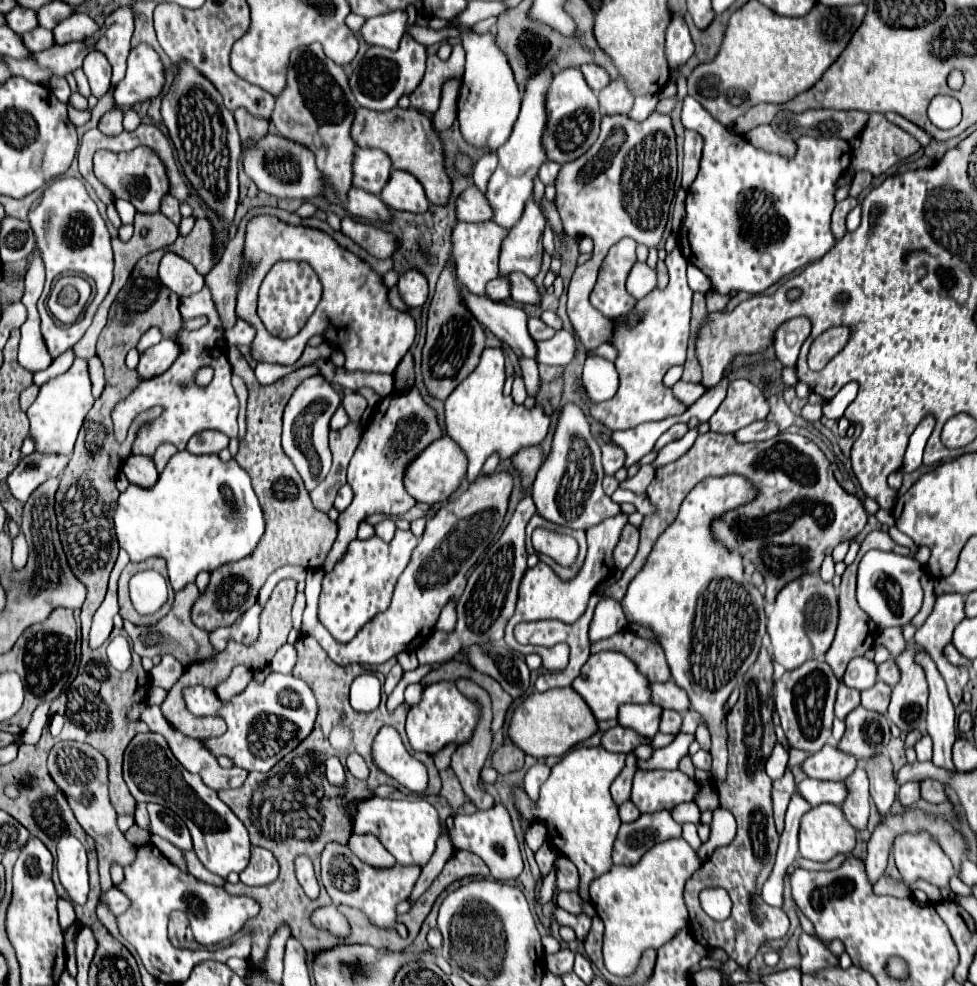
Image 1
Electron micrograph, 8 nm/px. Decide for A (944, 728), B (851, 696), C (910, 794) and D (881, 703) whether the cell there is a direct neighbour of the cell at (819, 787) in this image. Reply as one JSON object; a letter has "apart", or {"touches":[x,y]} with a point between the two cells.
{"A":"apart","B":"apart","C":"apart","D":"apart"}

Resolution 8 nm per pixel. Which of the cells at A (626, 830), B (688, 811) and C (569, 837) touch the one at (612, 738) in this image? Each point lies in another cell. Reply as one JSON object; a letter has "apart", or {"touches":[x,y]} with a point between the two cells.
{"A":"apart","B":"apart","C":{"touches":[612,751]}}

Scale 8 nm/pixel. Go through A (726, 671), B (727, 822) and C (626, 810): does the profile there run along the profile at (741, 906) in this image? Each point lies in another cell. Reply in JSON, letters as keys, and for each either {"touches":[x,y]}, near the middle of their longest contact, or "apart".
{"A":{"touches":[727,767]},"B":{"touches":[735,831]},"C":"apart"}

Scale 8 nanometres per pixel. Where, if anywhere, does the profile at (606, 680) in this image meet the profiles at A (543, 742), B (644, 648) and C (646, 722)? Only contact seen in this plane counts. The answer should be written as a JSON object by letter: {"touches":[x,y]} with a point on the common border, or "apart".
{"A":{"touches":[585,702]},"B":{"touches":[629,658]},"C":{"touches":[630,703]}}

